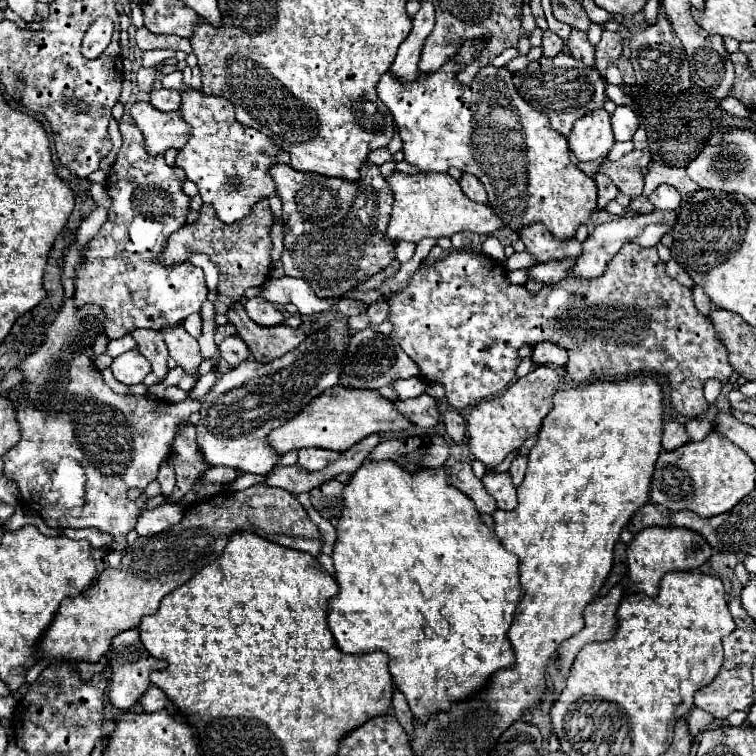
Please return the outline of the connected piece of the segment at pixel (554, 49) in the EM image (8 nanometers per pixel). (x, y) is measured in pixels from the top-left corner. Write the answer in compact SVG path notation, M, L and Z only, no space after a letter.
M546 30L544 32L544 40L542 40L542 48L544 48L544 56L554 58L554 56L558 56L564 50L564 42L554 32Z

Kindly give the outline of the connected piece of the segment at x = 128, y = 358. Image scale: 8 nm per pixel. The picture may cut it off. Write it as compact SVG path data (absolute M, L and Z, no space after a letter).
M130 350L116 356L110 368L112 368L114 378L128 386L140 384L150 374L150 362L138 350Z

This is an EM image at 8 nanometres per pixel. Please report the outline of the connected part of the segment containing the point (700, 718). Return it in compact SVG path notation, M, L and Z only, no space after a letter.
M694 708L694 710L692 710L692 714L690 714L690 718L688 718L690 734L692 734L692 736L696 736L696 734L700 734L700 732L708 730L708 724L712 724L712 720L714 720L714 718L712 718L708 712L702 712L702 710Z

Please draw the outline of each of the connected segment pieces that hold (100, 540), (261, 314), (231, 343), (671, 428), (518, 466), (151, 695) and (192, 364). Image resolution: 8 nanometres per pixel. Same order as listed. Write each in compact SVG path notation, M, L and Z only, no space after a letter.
M66 528L62 534L68 536L68 538L76 538L76 540L86 538L92 544L92 548L106 548L106 546L110 546L110 542L114 542L104 532L98 532L98 530L72 530L72 528Z
M250 298L246 300L246 312L258 326L276 326L284 322L284 314L280 308L276 308L272 302L266 302L262 298Z
M238 336L226 338L226 340L220 344L220 354L222 354L222 358L224 358L232 368L238 366L242 360L248 360L248 358L250 358L250 350L246 348L244 340L238 338Z
M676 420L664 424L664 436L662 436L664 450L676 450L686 442L690 442L690 436L688 436L684 424L680 424Z
M516 456L510 464L510 476L512 476L512 482L514 486L520 486L522 480L524 480L524 474L526 474L526 458L524 456Z
M150 686L150 688L148 688L148 692L142 696L140 704L142 704L144 712L148 712L148 714L150 714L150 712L166 710L166 708L170 706L170 700L166 698L166 694L164 694L160 688L156 688L156 686Z
M182 324L166 326L166 328L162 328L162 334L164 334L164 342L168 346L168 352L176 360L176 364L180 368L184 368L186 374L198 378L200 376L198 368L202 362L198 342L182 328Z

